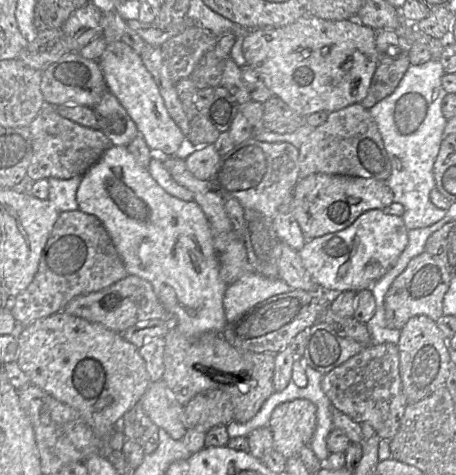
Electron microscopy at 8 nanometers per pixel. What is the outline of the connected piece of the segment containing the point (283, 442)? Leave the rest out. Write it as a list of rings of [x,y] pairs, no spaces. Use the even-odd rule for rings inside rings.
[[[295,399],[277,406],[268,421],[274,449],[286,459],[297,456],[310,443],[316,427],[317,406],[307,399]]]

